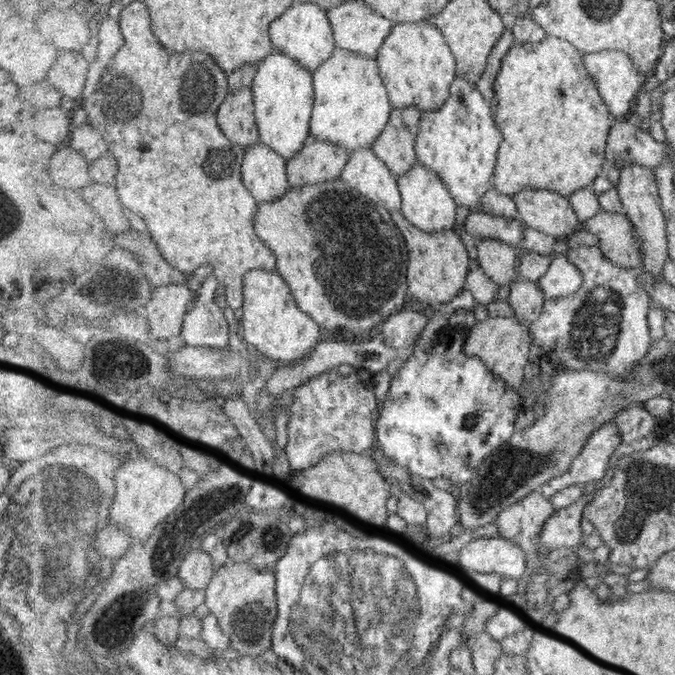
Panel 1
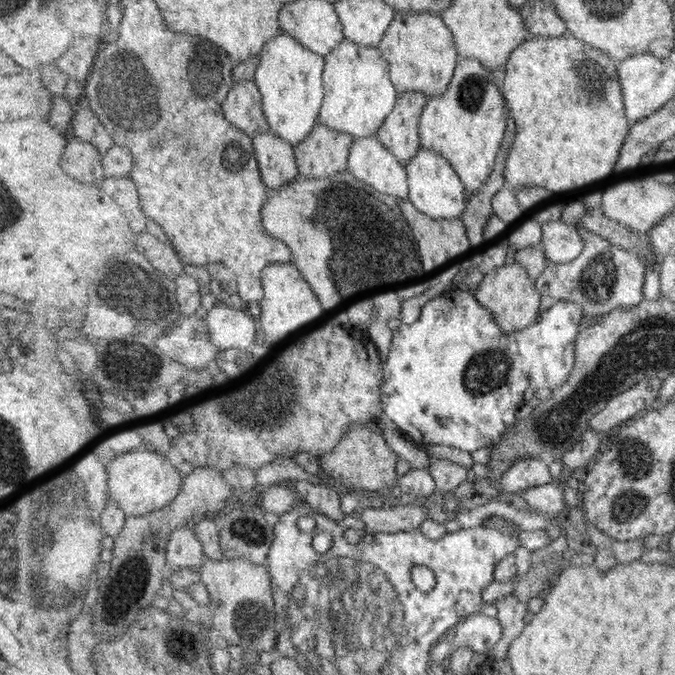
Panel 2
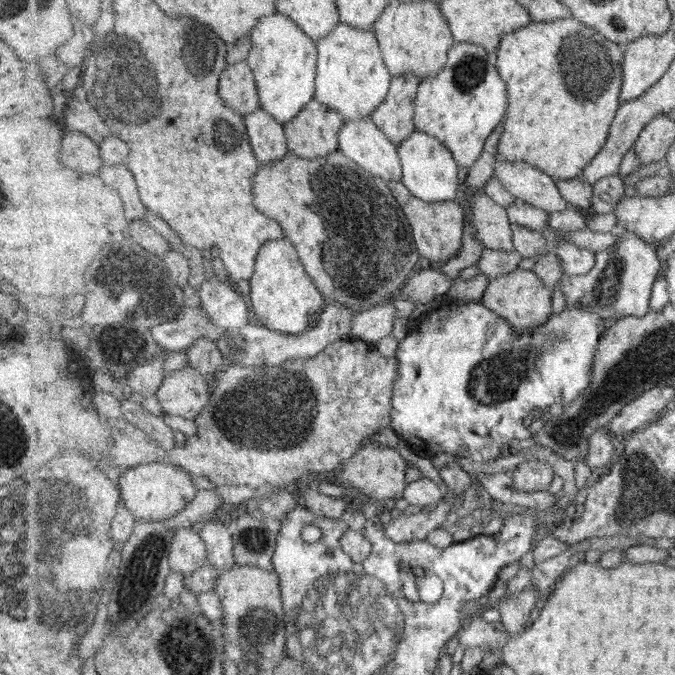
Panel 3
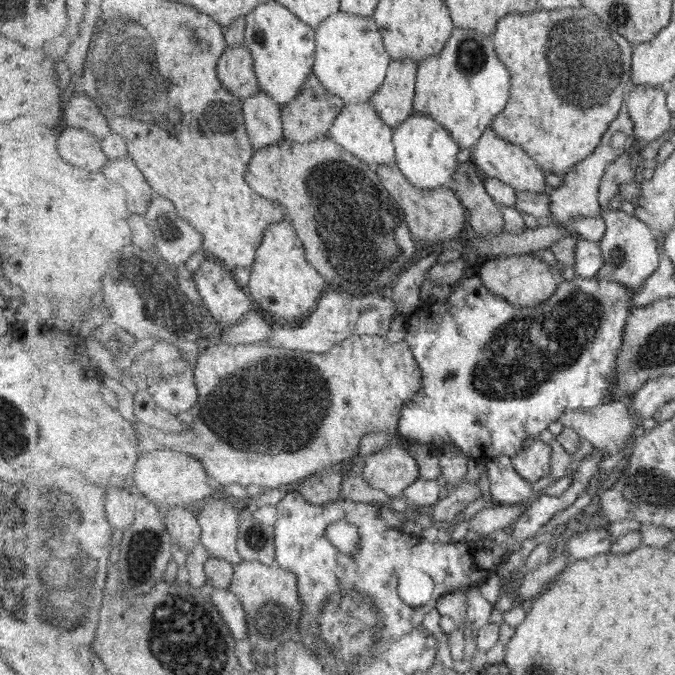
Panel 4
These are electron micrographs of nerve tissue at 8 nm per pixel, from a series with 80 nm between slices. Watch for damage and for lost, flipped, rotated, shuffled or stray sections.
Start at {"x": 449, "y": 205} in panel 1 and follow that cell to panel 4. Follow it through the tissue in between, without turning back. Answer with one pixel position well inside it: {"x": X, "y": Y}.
{"x": 427, "y": 153}

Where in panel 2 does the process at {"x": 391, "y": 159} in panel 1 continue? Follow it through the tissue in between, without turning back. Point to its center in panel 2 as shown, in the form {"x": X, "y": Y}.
{"x": 401, "y": 134}

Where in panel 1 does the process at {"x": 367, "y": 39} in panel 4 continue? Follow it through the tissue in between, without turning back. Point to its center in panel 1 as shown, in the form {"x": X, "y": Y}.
{"x": 353, "y": 107}

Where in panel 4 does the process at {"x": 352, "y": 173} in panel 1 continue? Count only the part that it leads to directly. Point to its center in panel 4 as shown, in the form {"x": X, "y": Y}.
{"x": 361, "y": 129}

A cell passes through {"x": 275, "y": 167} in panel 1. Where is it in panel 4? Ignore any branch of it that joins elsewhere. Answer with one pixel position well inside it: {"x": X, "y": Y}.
{"x": 263, "y": 115}

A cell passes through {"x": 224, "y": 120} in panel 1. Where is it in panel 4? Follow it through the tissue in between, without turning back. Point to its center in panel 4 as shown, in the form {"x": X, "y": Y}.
{"x": 237, "y": 69}

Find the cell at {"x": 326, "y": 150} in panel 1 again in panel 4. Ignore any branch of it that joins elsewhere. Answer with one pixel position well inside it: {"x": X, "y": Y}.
{"x": 310, "y": 117}

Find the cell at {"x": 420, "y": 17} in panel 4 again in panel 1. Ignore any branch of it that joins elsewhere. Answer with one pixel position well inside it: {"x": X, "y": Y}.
{"x": 418, "y": 65}

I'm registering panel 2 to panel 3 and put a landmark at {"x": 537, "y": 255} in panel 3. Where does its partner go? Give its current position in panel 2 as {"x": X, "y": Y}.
{"x": 529, "y": 238}

